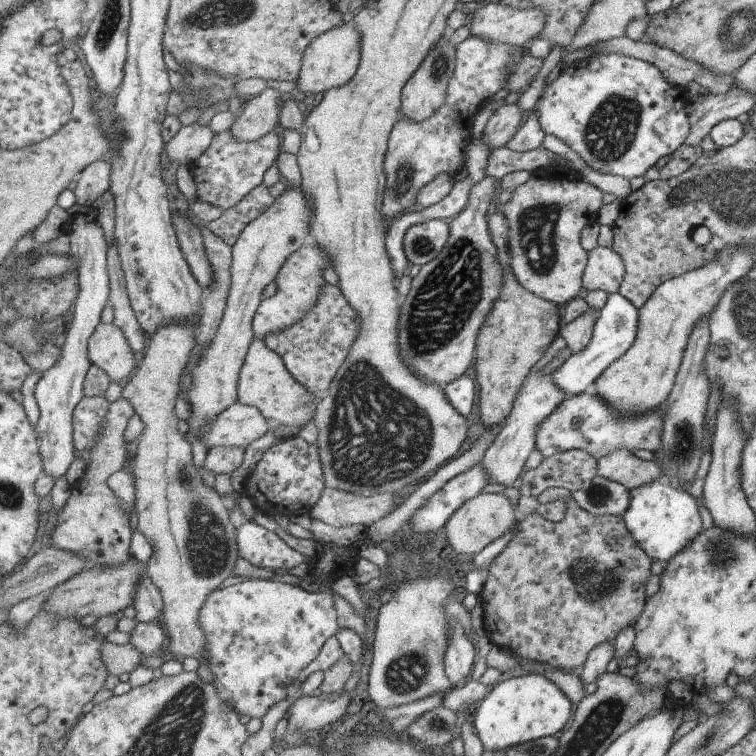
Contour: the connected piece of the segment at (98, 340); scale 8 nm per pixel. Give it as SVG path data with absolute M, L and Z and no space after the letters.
M104 323L96 329L89 342L94 365L103 368L125 387L141 364L144 353L134 352L126 332L114 323Z

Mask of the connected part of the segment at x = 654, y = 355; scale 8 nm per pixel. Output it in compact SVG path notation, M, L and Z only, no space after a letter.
M727 247L701 269L662 283L645 306L638 309L639 321L633 345L594 381L597 396L626 415L650 413L664 406L693 328L702 319L708 319L721 294L754 267L752 250L753 247Z

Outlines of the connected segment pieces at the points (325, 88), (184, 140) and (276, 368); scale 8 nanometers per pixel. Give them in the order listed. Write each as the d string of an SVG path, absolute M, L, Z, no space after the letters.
M349 19L343 27L331 30L317 38L304 58L304 67L297 86L307 94L325 94L335 88L345 87L358 74L362 62L363 34Z
M183 126L167 146L167 154L179 164L192 168L212 146L215 136L208 126Z
M254 339L239 384L240 401L245 405L259 408L273 424L304 426L314 418L316 408L320 406L317 397L301 381L296 380L285 358L271 349L264 339Z

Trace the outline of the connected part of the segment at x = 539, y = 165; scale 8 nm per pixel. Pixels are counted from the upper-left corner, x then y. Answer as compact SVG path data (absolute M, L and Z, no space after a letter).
M502 146L502 148L496 150L496 152L492 152L488 156L488 165L485 171L485 177L496 177L499 181L503 179L505 176L509 174L513 174L518 171L530 171L537 172L538 170L542 170L542 168L549 168L551 165L556 167L556 165L552 164L552 160L555 159L557 164L560 164L562 167L568 167L571 170L576 170L572 161L568 160L566 157L556 154L551 150L547 150L544 147L536 148L536 150L532 150L532 152L514 152L510 150L506 146Z

